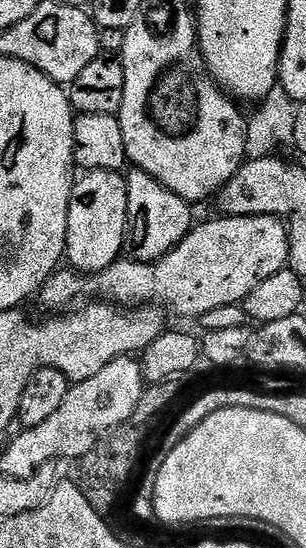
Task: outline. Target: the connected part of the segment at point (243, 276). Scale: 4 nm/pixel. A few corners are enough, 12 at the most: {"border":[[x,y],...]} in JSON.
{"border":[[274,216],[195,223],[164,258],[120,258],[103,297],[201,318],[290,259]]}

